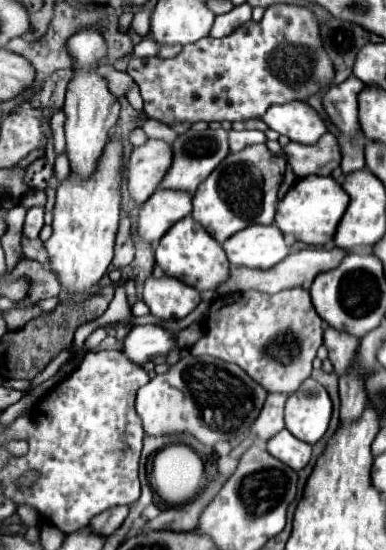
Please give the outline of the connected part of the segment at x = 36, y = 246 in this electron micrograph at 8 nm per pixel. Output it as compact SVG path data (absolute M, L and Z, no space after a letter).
M23 235L21 237L21 247L23 247L23 255L27 259L35 259L35 261L47 265L47 257L45 257L45 249L43 249L41 239L29 239L27 235Z

